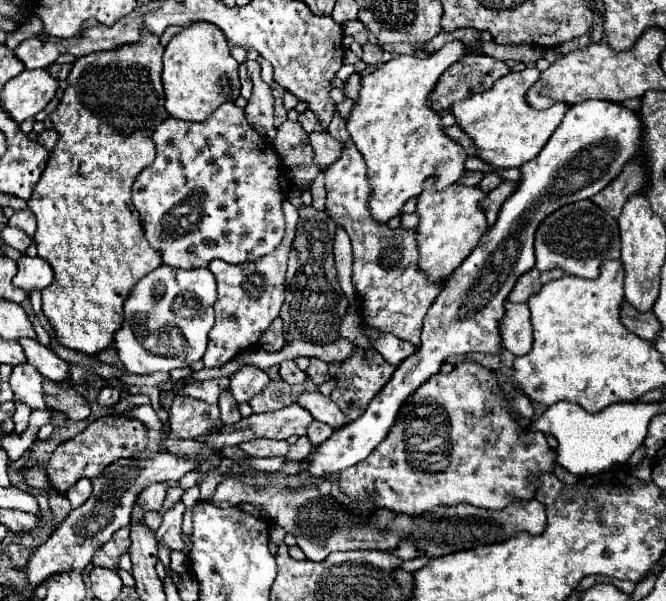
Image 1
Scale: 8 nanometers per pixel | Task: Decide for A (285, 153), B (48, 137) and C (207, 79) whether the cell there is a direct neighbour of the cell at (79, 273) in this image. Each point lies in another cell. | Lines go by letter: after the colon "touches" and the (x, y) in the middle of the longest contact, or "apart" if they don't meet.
A: apart
B: touches (57, 138)
C: touches (162, 83)

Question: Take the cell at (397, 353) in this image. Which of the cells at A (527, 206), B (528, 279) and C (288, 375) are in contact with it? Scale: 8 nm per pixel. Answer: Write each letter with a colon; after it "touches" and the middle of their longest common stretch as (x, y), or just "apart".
A: touches (407, 358)
B: apart
C: apart

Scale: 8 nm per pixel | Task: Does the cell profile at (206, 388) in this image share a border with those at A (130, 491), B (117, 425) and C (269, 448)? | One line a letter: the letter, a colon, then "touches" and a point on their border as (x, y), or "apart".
A: apart
B: apart
C: apart

